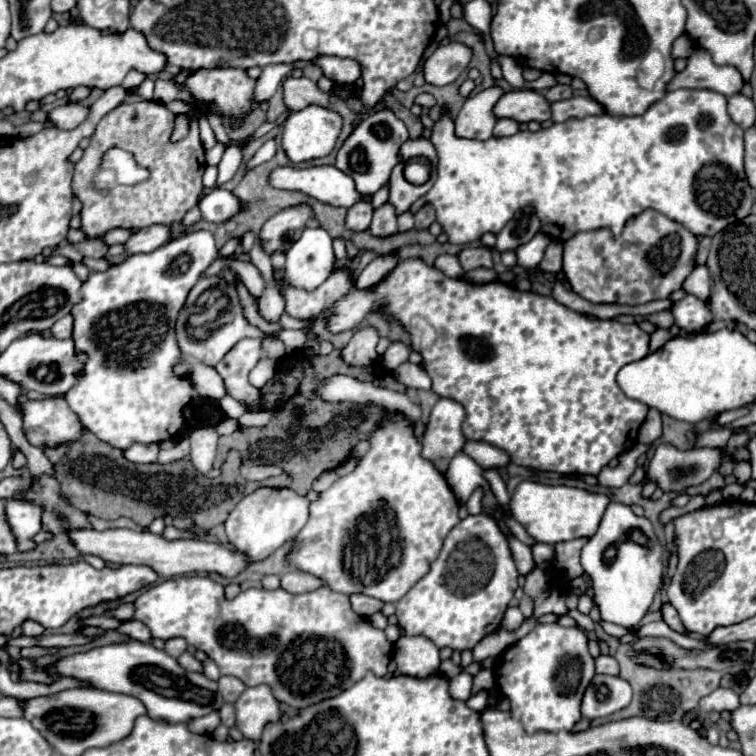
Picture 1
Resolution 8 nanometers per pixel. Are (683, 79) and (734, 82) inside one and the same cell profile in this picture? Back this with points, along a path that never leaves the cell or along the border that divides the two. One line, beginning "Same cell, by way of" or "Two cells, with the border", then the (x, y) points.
Same cell, by way of (685, 81)

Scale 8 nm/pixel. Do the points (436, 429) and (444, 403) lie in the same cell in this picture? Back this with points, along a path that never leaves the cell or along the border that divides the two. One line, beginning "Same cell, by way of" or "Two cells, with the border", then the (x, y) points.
Same cell, by way of (445, 417)

